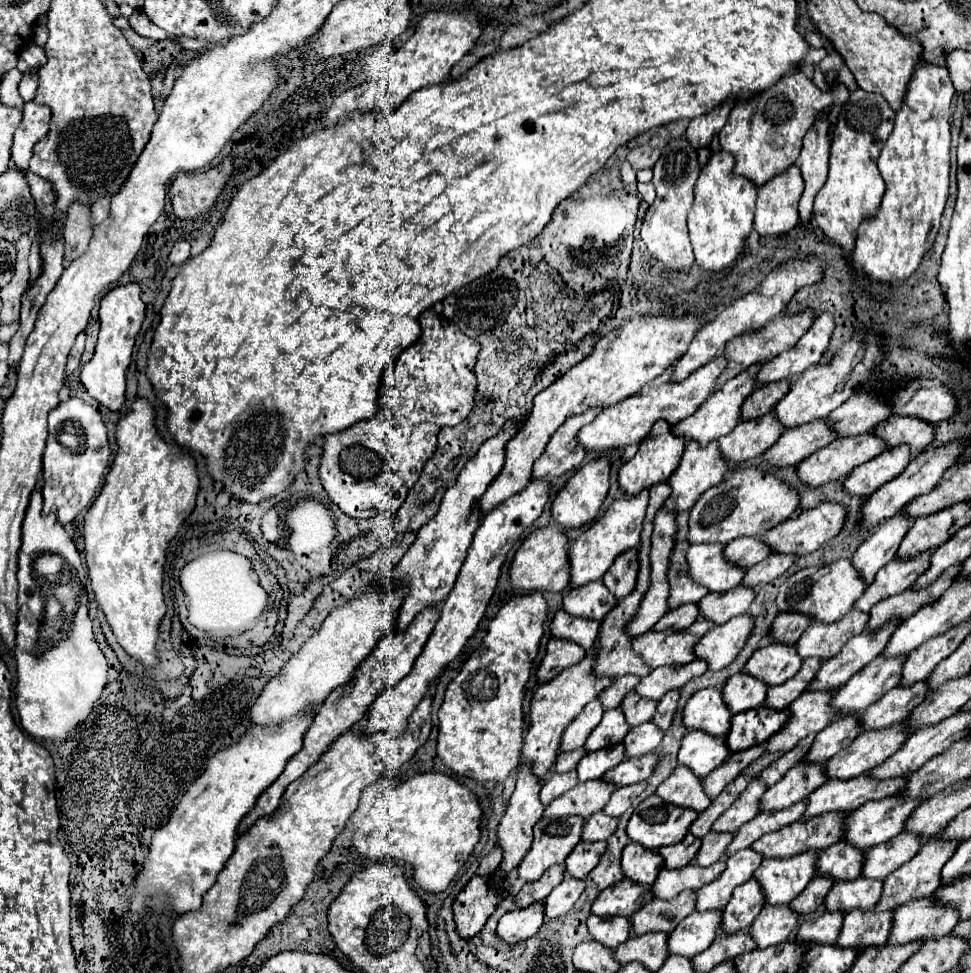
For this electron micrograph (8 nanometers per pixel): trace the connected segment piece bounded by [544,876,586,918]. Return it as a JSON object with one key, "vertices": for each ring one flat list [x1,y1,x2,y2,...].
{"vertices":[[566,876,546,898,544,906,546,906,546,916,550,918,558,918,564,916,574,902,580,898,580,894,584,892,586,884,584,880,572,880,572,876]]}

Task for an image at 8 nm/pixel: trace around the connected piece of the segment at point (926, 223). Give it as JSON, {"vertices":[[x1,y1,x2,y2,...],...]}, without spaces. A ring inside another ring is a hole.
{"vertices":[[916,64,902,108,896,112,894,130,884,144,878,170,886,182,880,208,872,220,858,228,854,262,880,282,904,280,916,272,926,250,934,244,940,216,948,198,950,174,950,126,948,106,952,106,954,86,948,70,938,64]]}

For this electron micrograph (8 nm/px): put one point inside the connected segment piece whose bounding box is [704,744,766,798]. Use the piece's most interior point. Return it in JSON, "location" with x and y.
{"location":[715,782]}

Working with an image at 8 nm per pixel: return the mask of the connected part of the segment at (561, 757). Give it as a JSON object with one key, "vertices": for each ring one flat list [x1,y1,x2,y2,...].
{"vertices":[[584,748,572,750,572,752,560,752,560,754,558,754,558,760,556,760,556,764,554,764,556,772,570,772,570,770,574,770,576,764,580,762,580,758,582,758,584,754,586,754]]}

